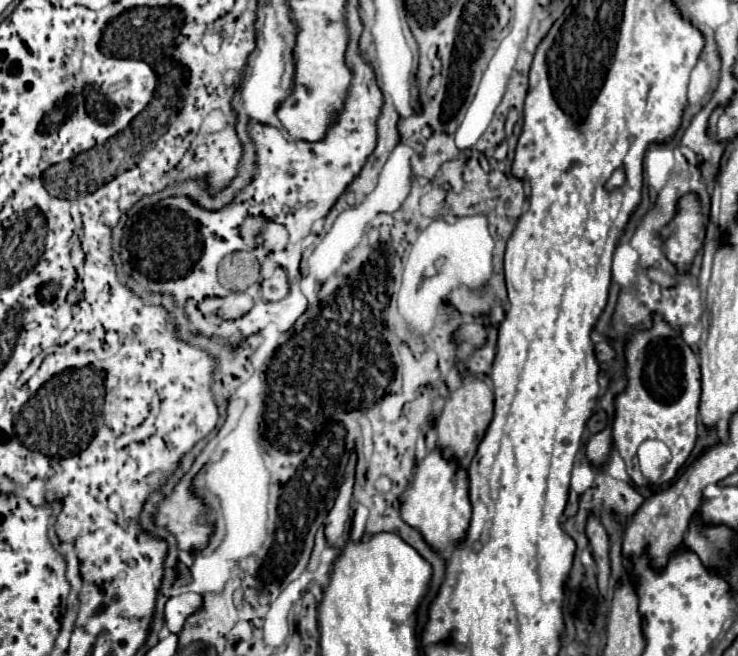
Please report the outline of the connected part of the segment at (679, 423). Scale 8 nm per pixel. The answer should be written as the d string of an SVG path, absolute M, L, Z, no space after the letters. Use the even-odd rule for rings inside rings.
M663 321L643 333L635 333L625 347L627 357L627 389L615 397L615 423L613 423L613 445L627 465L627 473L637 487L645 487L647 479L641 475L637 465L637 447L647 439L659 439L671 449L671 463L661 475L661 485L675 479L681 465L689 459L697 439L697 407L701 395L701 373L697 355L683 343L681 333L667 329Z

